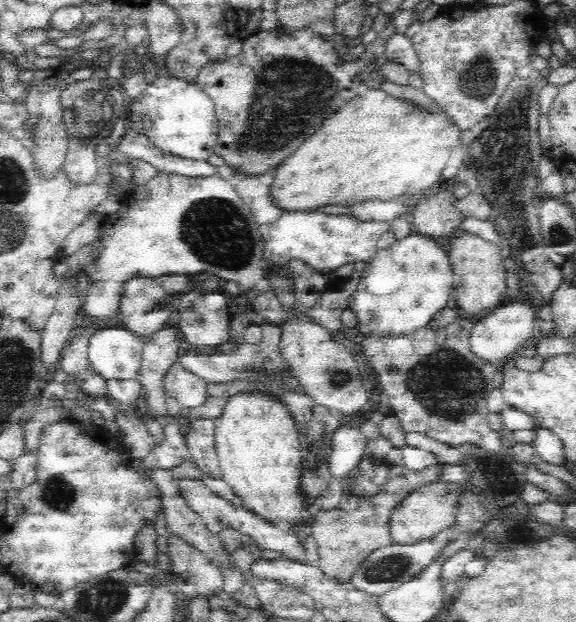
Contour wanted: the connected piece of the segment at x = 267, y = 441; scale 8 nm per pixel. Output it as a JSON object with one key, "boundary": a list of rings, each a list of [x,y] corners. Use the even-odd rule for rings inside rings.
{"boundary":[[[259,392],[250,394],[236,394],[226,404],[220,418],[216,418],[216,452],[220,463],[222,479],[241,499],[241,506],[254,515],[263,518],[272,525],[286,522],[295,528],[307,529],[319,514],[318,500],[312,501],[306,497],[302,487],[302,470],[300,468],[300,444],[298,431],[289,412],[273,398],[266,397]]]}

